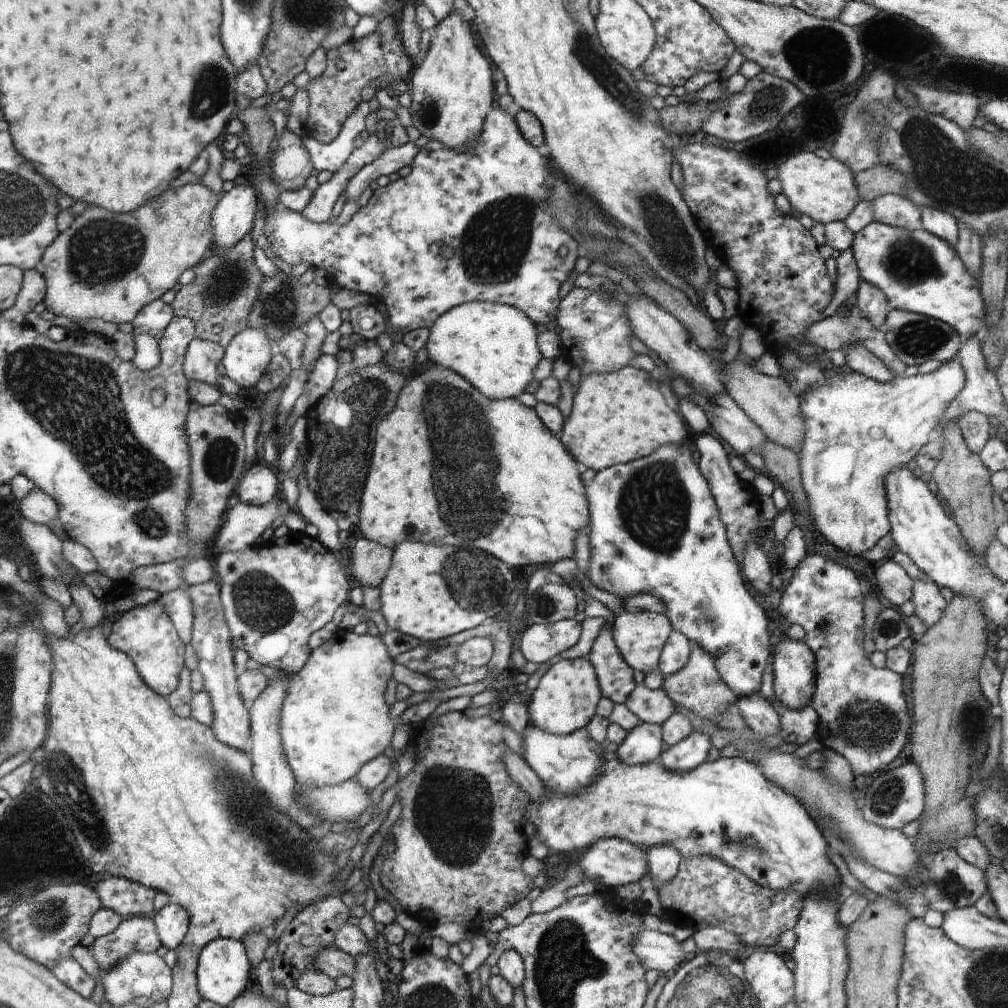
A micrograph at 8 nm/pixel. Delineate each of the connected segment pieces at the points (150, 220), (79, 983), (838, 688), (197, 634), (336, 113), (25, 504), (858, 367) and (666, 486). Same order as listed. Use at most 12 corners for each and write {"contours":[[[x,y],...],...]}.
{"contours":[[[218,198],[84,212],[35,269],[45,308],[131,323],[211,248]],[[70,955],[51,970],[66,986],[90,999],[95,980]],[[804,557],[782,621],[814,653],[816,736],[854,777],[912,732],[903,676],[864,649],[850,569]],[[218,583],[183,590],[213,733],[245,751],[249,709]],[[388,16],[327,50],[305,90],[304,134],[336,138],[361,90],[384,74],[415,67]],[[36,486],[21,498],[22,516],[47,525],[57,518],[56,501]],[[863,344],[845,347],[847,365],[881,385],[897,377]],[[688,447],[598,471],[591,584],[651,594],[738,698],[772,653]]]}

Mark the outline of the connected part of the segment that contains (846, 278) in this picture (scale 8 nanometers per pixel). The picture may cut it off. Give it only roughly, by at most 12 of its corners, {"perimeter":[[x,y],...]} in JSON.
{"perimeter":[[852,249],[837,258],[835,289],[823,318],[855,294],[861,281]]}

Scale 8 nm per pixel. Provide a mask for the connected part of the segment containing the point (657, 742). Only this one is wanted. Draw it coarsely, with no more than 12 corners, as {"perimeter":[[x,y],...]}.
{"perimeter":[[640,723],[627,733],[616,757],[629,765],[657,761],[659,724]]}

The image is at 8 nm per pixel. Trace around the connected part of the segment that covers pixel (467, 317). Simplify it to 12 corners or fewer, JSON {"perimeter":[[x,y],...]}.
{"perimeter":[[459,304],[429,359],[489,399],[514,398],[543,358],[513,306]]}

